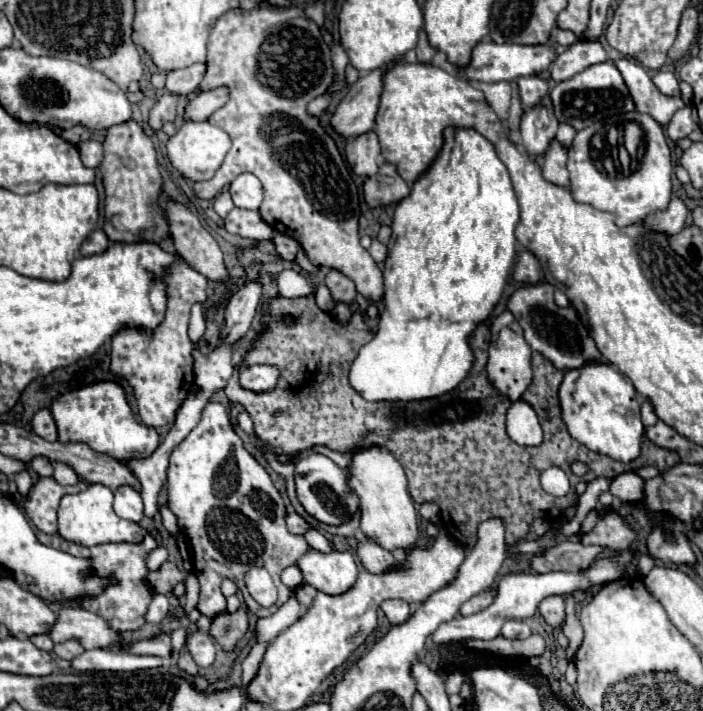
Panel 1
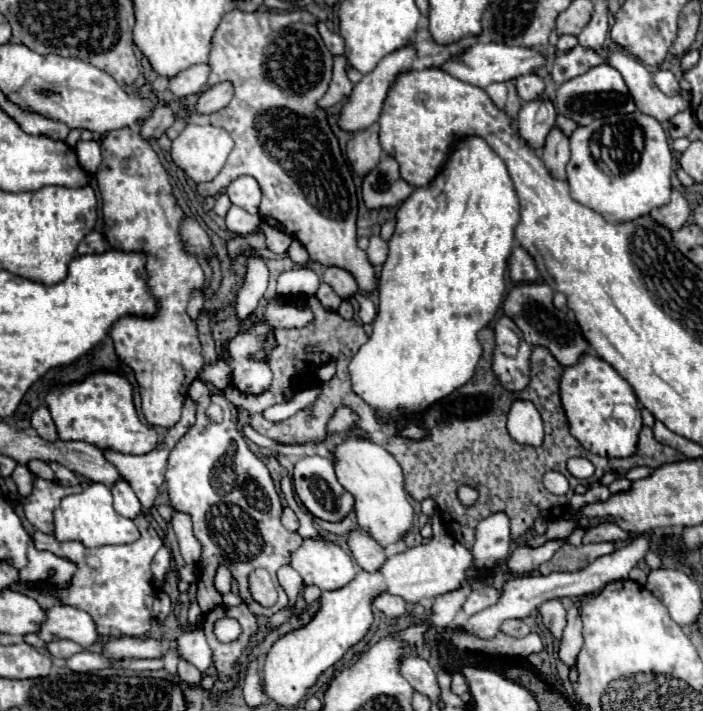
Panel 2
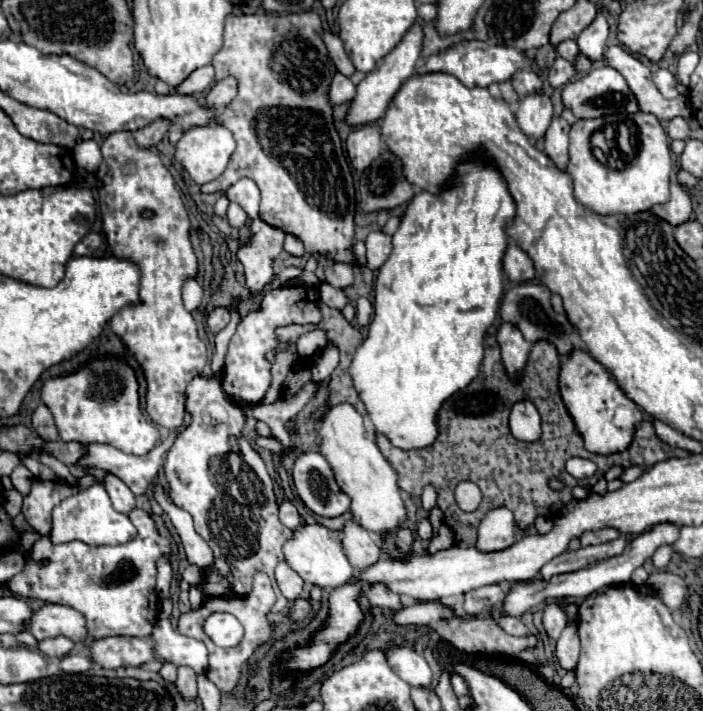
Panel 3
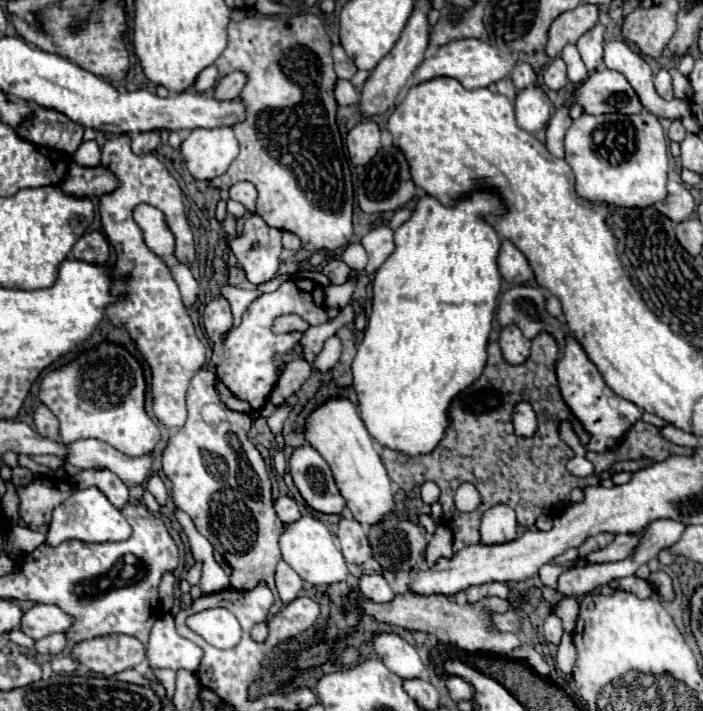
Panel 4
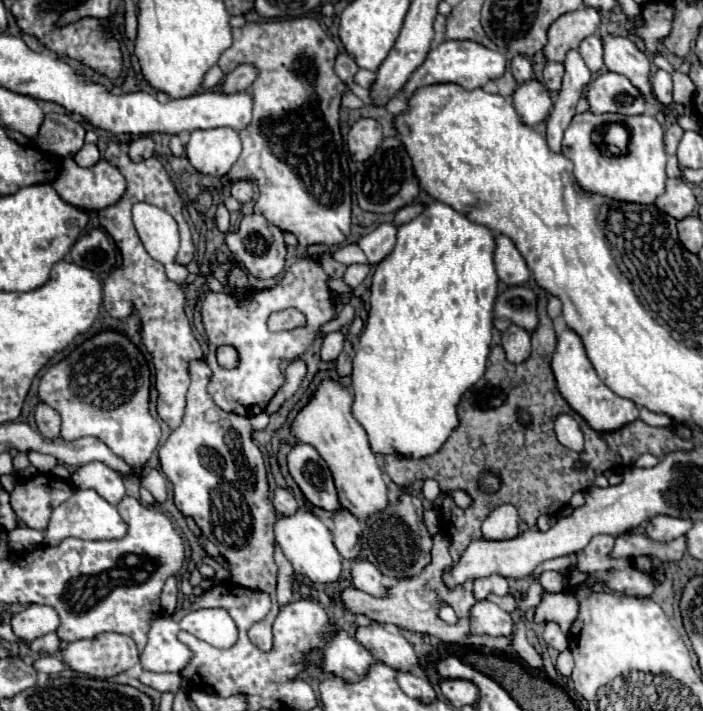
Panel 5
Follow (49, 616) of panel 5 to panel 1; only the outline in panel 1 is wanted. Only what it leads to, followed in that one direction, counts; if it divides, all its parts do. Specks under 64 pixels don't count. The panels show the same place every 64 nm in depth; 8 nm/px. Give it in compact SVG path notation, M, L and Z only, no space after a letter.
M74 606L60 608L56 612L56 624L50 628L48 636L52 638L52 642L78 640L86 650L118 644L118 634L108 628L108 624L100 620L100 616Z

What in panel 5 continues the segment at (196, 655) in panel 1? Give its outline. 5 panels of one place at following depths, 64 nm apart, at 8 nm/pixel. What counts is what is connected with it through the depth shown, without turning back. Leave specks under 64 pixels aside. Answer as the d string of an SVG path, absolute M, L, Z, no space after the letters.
M160 616L148 634L148 644L140 654L142 670L180 672L188 664L192 652L176 638L178 624L170 616Z

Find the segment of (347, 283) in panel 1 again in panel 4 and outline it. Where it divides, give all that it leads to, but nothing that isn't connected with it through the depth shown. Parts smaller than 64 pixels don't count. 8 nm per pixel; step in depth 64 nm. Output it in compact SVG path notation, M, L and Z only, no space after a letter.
M332 260L332 262L328 262L328 264L324 266L322 272L332 280L332 284L344 284L346 278L348 278L350 268L348 268L344 262L340 262L340 260Z

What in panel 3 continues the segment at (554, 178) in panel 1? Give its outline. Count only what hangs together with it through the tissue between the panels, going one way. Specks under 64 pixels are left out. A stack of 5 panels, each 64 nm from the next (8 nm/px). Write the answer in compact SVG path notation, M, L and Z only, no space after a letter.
M554 116L546 130L544 152L554 160L558 168L566 168L568 164L568 130L570 124L562 116Z

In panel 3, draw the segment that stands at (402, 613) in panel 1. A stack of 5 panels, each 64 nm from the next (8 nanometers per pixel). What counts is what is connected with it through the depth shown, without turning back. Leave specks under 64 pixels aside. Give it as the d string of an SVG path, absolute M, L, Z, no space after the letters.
M376 582L376 584L370 584L366 586L366 598L372 606L380 606L380 608L390 608L390 610L396 610L402 606L400 602L400 596L394 594L386 584L382 582Z

